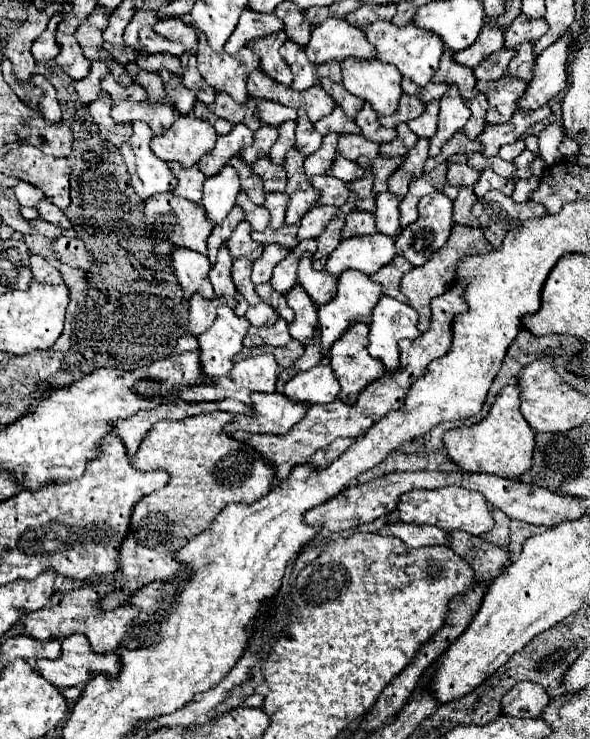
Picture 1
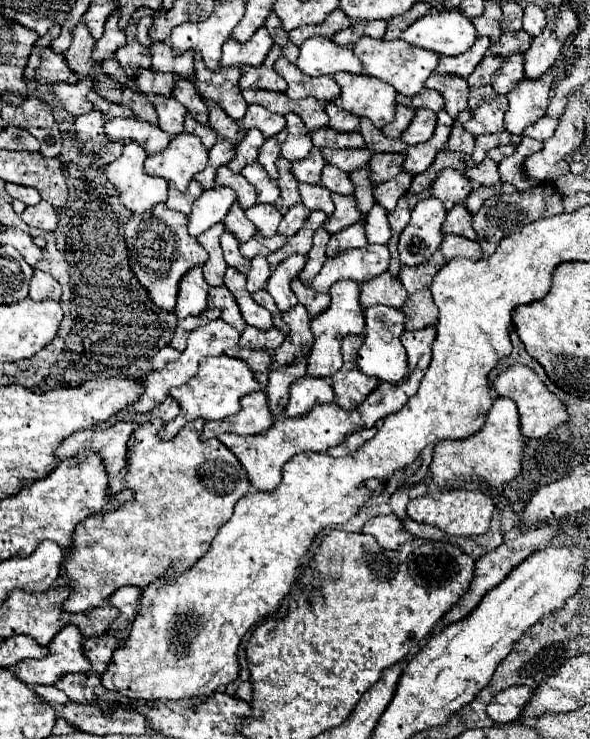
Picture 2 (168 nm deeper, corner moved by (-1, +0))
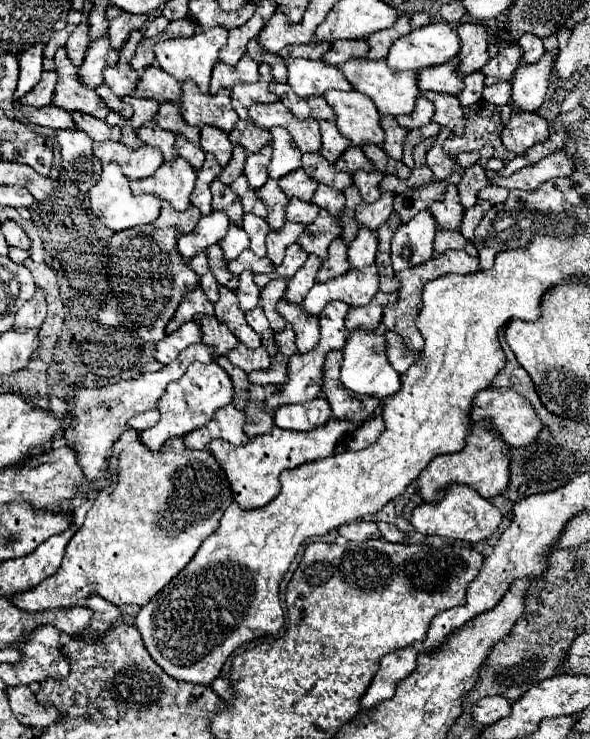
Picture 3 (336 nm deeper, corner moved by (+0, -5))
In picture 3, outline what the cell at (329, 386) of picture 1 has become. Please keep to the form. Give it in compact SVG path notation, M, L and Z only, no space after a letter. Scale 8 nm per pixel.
M315 398L303 404L289 404L275 410L275 426L287 430L315 430L331 418L331 406L325 398Z

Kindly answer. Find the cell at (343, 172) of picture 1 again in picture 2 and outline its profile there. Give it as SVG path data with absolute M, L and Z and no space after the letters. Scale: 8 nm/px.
M326 165L322 169L322 187L326 187L332 193L340 193L340 195L352 195L354 193L354 185L350 181L350 177L346 173L340 173L340 169L334 169L332 165Z

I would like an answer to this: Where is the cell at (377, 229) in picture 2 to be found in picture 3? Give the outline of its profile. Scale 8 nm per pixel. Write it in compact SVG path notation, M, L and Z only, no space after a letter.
M363 226L359 228L357 238L349 244L349 262L351 268L365 268L375 262L375 252L377 252L377 236L373 230L365 230Z

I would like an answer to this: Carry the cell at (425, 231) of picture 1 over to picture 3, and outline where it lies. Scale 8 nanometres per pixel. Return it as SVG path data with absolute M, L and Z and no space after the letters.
M421 210L421 214L413 216L407 224L401 224L391 242L391 264L395 272L413 268L431 260L433 256L433 238L437 232L437 224L429 210Z

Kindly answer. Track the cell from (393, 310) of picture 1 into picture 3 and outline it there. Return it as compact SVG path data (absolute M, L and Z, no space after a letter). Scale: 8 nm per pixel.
M385 328L377 330L353 330L349 334L347 346L343 348L343 366L341 366L341 384L355 394L367 394L375 398L393 396L401 388L401 376L393 370L387 360L387 338Z

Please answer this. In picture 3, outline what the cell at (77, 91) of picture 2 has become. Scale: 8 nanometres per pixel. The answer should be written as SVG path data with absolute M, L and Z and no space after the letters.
M23 106L21 108L25 118L33 124L39 124L39 126L49 126L49 128L75 128L73 126L73 118L71 118L71 112L69 110L61 110L59 106L41 106L41 108L35 108L35 106Z

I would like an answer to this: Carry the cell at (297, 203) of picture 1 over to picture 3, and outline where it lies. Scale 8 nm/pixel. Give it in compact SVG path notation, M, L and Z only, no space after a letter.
M287 220L281 230L269 232L269 236L267 236L267 258L269 258L275 266L281 264L287 246L293 244L293 242L301 236L301 230L305 230L305 226L301 226L299 222L289 222L289 220Z

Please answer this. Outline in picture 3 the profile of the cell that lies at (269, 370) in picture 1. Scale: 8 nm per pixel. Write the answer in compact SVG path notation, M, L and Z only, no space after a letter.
M193 362L185 376L177 382L171 382L163 394L163 398L159 400L159 412L161 412L161 420L157 426L147 428L141 432L141 440L145 446L149 446L149 450L161 450L161 446L175 436L185 436L189 432L193 432L195 428L205 426L205 422L209 422L209 418L213 418L213 414L221 408L231 404L235 398L235 390L233 390L233 382L229 378L229 374L217 364L203 364L203 362Z

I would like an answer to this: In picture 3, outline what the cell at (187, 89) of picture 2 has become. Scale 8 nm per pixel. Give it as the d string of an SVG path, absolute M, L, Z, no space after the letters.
M161 102L161 108L157 112L157 124L165 130L187 136L195 144L199 142L199 126L189 126L185 122L185 118L181 118L179 104L175 104L175 102Z

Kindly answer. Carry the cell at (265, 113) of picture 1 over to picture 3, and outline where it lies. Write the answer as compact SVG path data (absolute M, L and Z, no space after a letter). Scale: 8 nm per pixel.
M239 120L229 132L229 140L233 144L241 144L247 152L257 152L269 144L269 134L269 130L259 130L259 126L253 126L251 120Z

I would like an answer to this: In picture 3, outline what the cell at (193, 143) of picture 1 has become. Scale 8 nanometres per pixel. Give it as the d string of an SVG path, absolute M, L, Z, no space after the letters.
M179 156L173 162L163 162L153 176L131 182L131 190L133 194L157 194L175 210L185 210L189 206L189 194L195 186L195 180L197 170L193 170L193 166Z

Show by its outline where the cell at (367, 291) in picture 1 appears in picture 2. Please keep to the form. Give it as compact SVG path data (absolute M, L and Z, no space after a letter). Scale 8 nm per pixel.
M338 281L338 285L332 285L330 307L312 319L310 329L314 335L314 343L308 355L308 369L306 375L310 377L332 377L342 367L342 353L340 353L340 341L344 335L362 335L364 333L364 313L358 305L358 285L352 281Z

